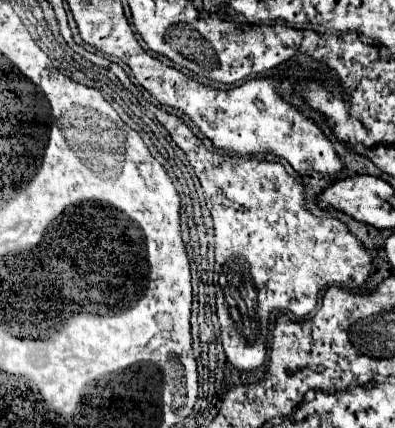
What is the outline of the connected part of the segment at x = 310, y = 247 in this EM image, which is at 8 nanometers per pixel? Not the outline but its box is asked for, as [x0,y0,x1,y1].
[160,113,372,371]

